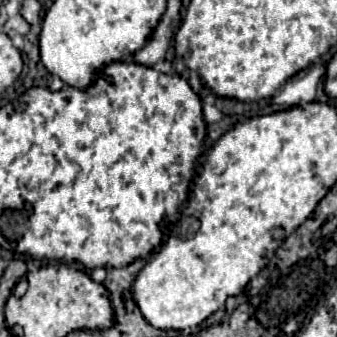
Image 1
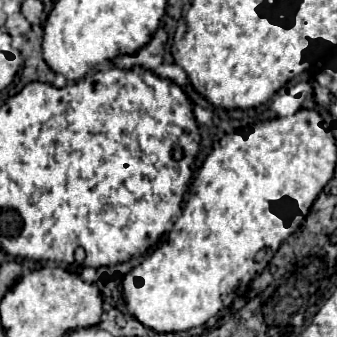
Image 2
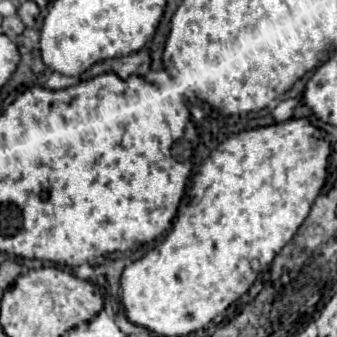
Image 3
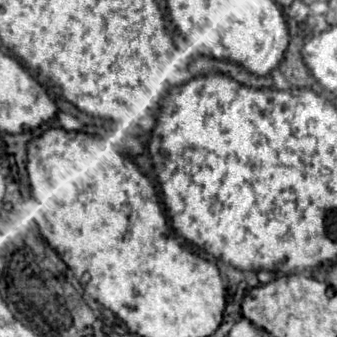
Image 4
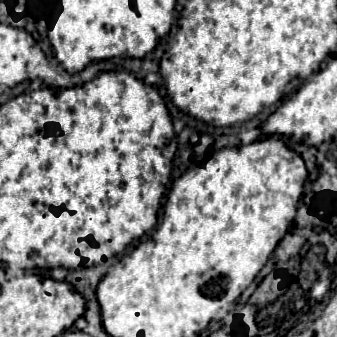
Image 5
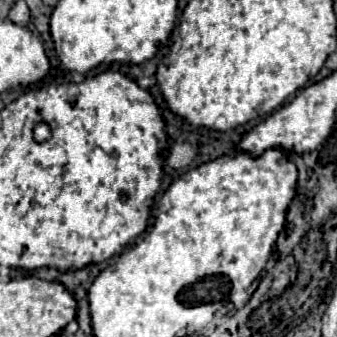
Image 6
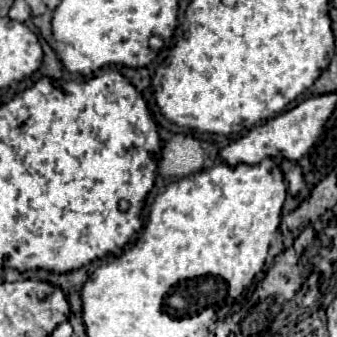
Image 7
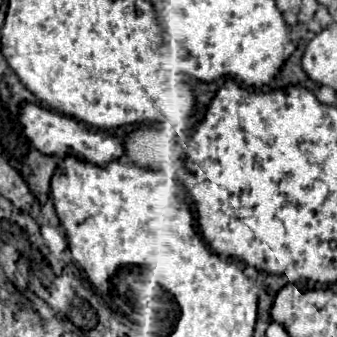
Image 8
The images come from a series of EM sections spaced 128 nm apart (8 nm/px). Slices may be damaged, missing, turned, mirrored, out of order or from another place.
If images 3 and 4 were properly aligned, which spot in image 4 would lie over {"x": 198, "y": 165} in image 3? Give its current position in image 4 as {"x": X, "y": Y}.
{"x": 140, "y": 170}

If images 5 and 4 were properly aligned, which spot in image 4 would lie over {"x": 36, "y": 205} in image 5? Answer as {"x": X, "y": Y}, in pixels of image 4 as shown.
{"x": 297, "y": 208}

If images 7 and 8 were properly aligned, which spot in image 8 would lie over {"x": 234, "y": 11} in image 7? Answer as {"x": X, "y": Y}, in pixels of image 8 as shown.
{"x": 106, "y": 11}

